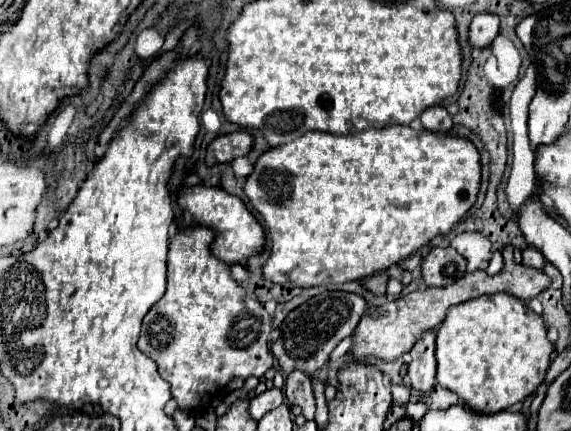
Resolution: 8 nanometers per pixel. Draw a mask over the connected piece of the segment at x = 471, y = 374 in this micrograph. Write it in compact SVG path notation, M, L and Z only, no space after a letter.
M504 292L480 296L454 306L440 324L436 336L436 380L458 394L470 410L498 414L528 398L544 382L552 350L542 316L534 314L526 302Z

